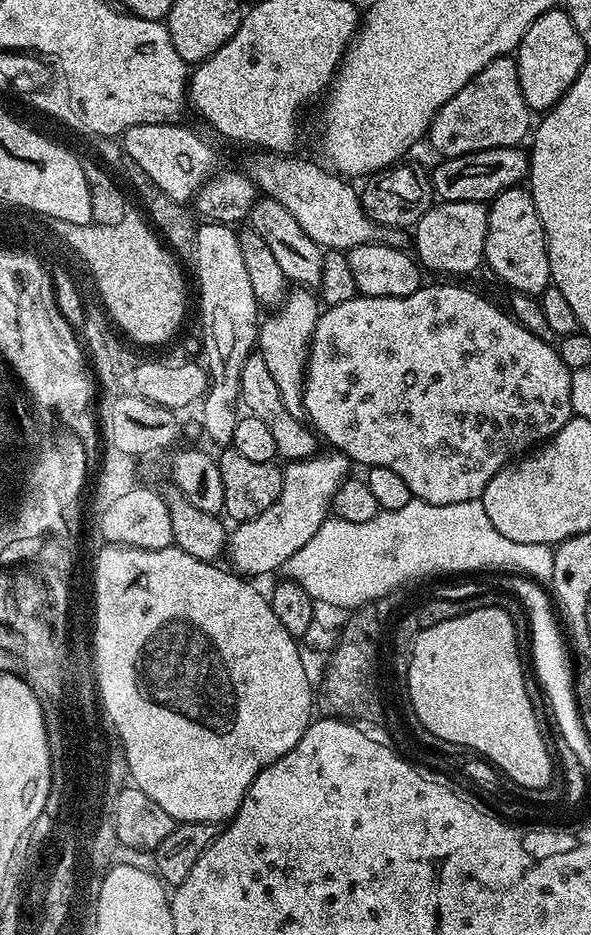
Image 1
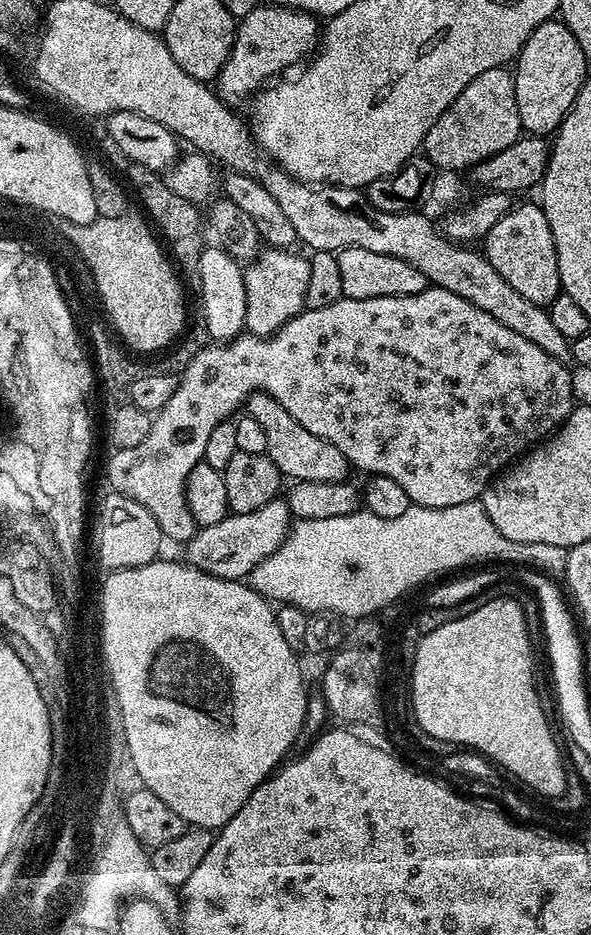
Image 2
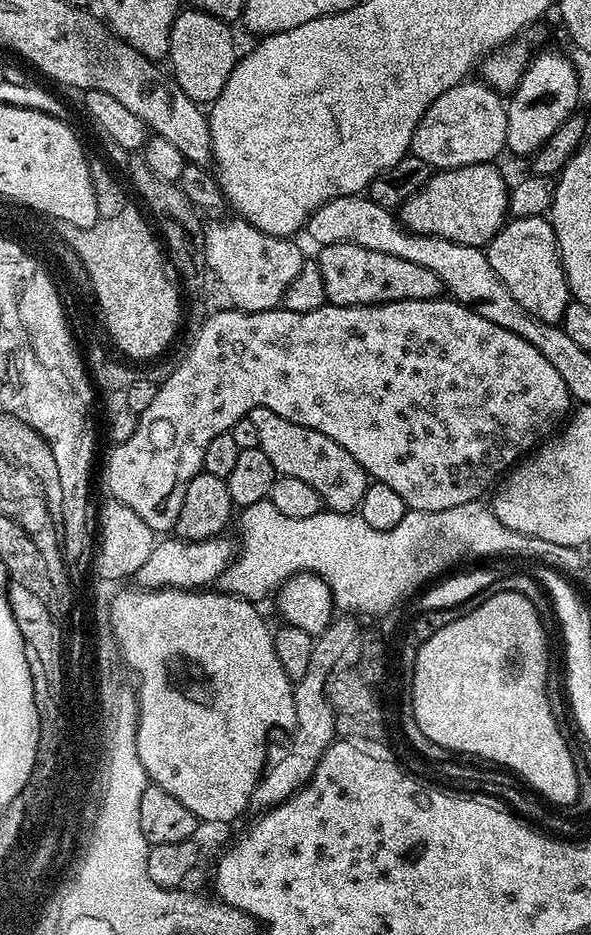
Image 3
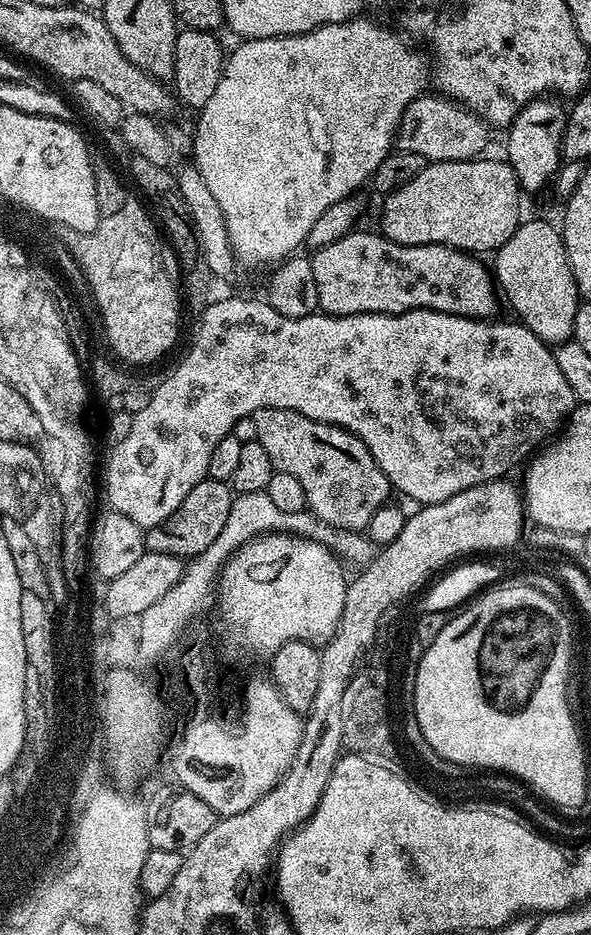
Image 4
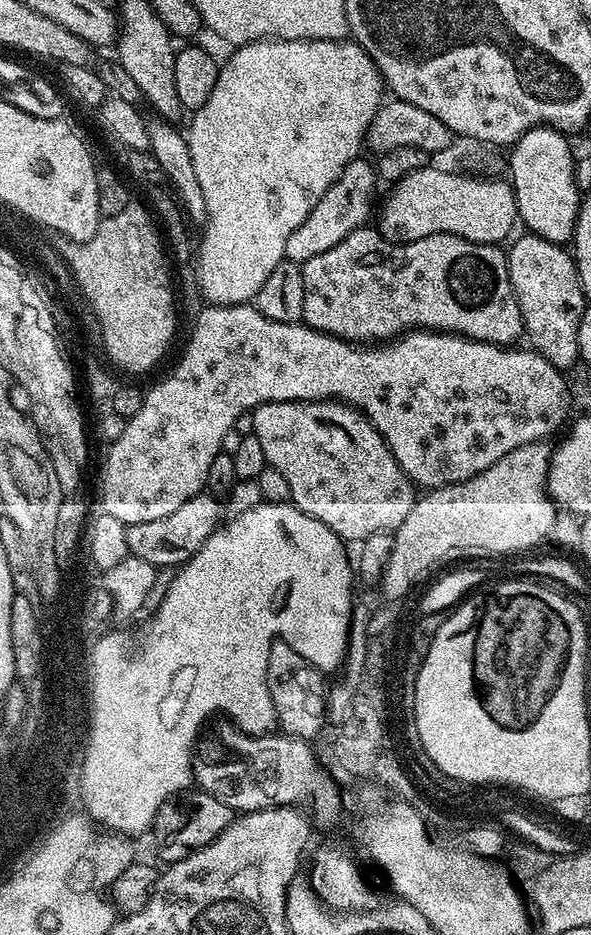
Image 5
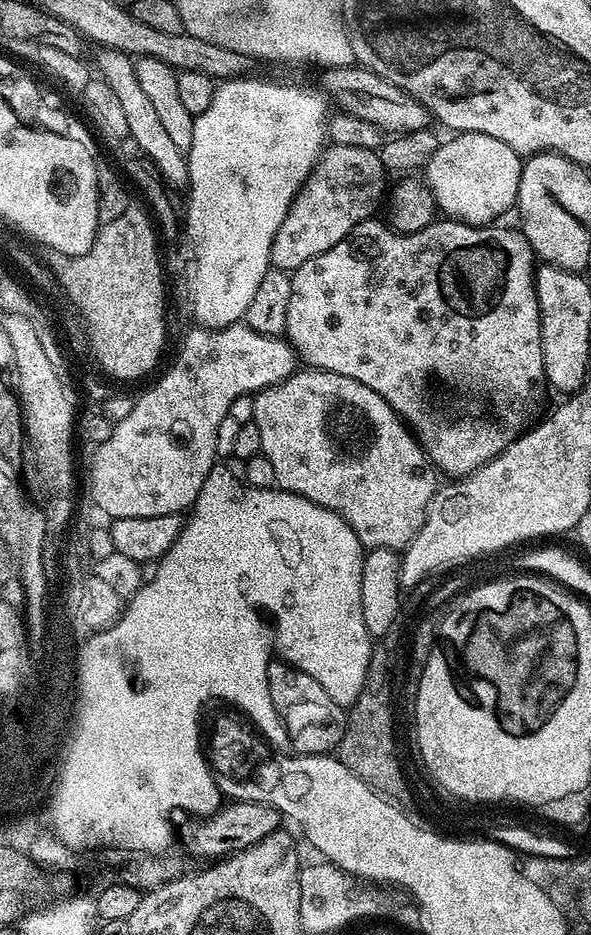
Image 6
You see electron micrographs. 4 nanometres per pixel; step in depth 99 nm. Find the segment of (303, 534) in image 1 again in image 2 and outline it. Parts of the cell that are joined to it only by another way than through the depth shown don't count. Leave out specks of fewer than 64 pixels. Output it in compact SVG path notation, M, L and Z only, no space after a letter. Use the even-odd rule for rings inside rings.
M276 497L262 506L262 510L249 514L229 513L221 522L213 526L200 528L184 546L185 561L204 573L214 574L218 578L243 579L252 572L254 566L276 552L288 536L292 525L292 515L285 499Z

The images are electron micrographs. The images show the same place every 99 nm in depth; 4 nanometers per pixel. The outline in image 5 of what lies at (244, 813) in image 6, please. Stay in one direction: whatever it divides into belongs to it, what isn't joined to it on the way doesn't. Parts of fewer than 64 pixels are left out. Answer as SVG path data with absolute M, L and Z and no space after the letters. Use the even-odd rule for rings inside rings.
M185 790L162 802L150 832L151 835L156 835L156 848L165 860L163 863L171 866L191 852L202 850L210 842L214 842L214 838L218 838L222 830L231 826L233 819L232 808L226 806L226 802L218 802L218 798L203 790Z

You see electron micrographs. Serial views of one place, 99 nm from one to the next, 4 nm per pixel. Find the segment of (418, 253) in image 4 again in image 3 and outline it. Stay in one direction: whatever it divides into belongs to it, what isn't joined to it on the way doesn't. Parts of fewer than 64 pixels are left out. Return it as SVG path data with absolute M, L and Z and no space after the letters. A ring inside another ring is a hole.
M326 244L319 251L318 263L330 304L389 304L395 300L434 300L441 295L442 285L438 277L426 270L426 266L406 262L406 258L366 250L366 246L357 244Z

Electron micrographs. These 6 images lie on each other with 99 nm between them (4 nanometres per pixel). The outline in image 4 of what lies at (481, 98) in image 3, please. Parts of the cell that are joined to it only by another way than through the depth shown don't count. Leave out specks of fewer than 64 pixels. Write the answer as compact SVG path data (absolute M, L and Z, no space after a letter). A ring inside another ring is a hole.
M422 94L406 110L396 128L395 147L401 152L422 154L425 162L439 160L474 160L488 144L489 125L463 104L443 94Z

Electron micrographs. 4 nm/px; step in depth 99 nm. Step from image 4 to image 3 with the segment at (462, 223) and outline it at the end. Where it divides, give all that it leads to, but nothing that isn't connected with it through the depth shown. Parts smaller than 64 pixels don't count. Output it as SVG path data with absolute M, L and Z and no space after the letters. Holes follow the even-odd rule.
M488 161L433 173L426 186L400 206L400 223L410 232L442 237L475 248L487 247L507 223L510 214L510 186L496 166Z

